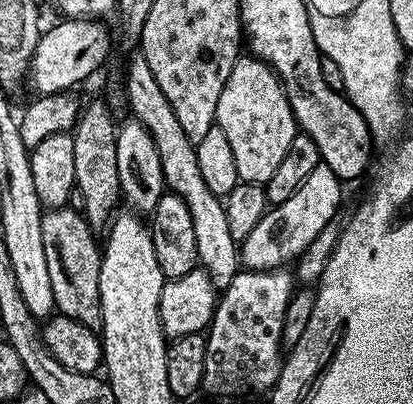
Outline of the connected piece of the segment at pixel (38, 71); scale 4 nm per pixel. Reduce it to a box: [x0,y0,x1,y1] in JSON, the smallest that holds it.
[29,17,111,96]

